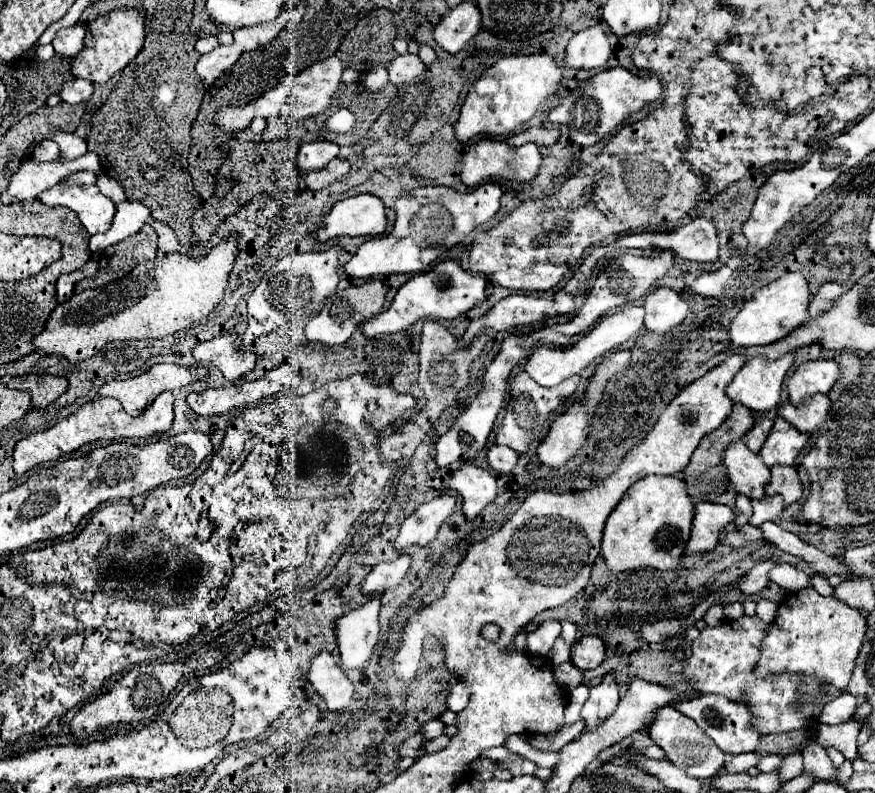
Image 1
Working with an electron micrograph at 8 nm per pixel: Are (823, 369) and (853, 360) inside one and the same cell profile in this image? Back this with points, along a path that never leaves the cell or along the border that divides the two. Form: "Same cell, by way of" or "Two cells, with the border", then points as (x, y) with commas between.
Two cells, with the border (828, 395), (829, 392), (831, 392), (831, 390), (835, 387), (835, 384), (837, 383), (837, 380), (840, 376), (839, 365), (834, 360)

